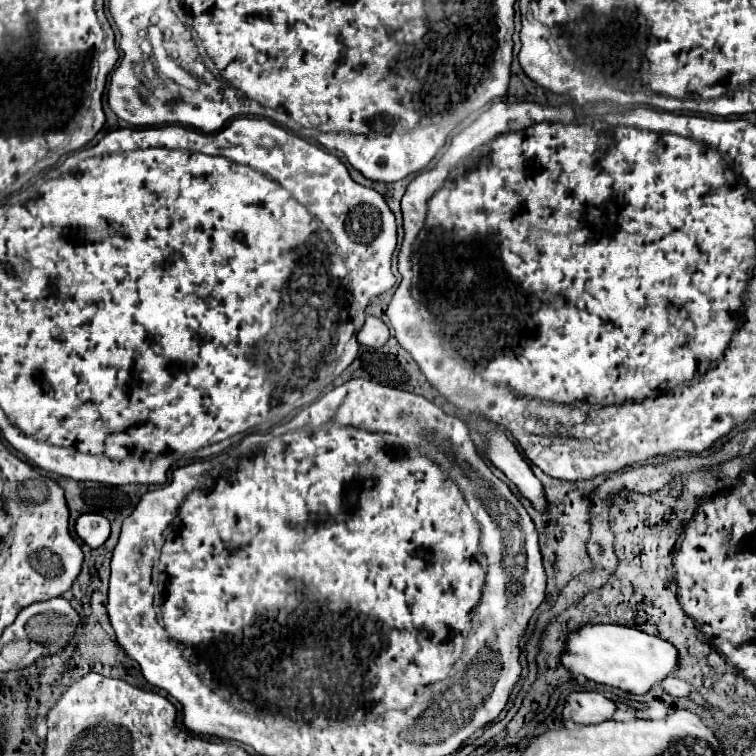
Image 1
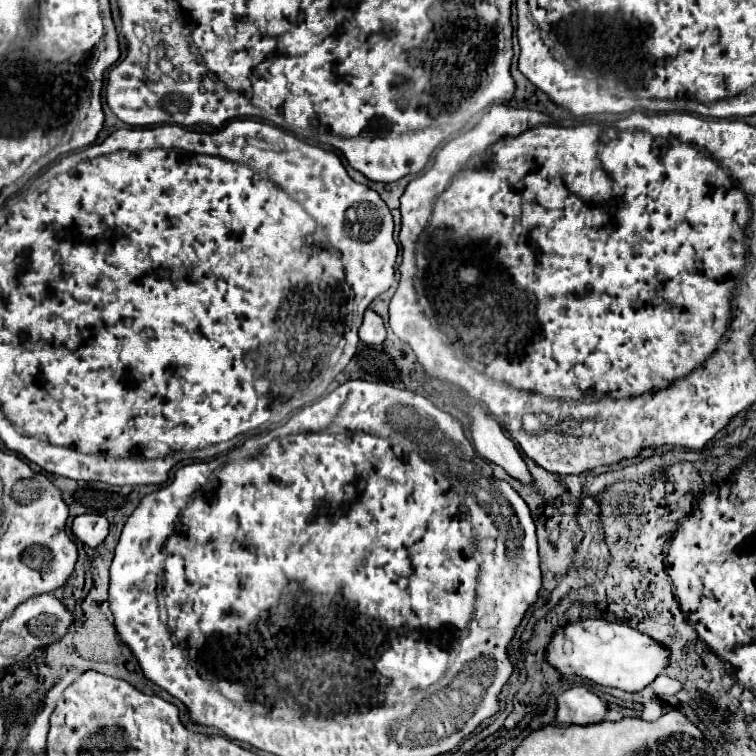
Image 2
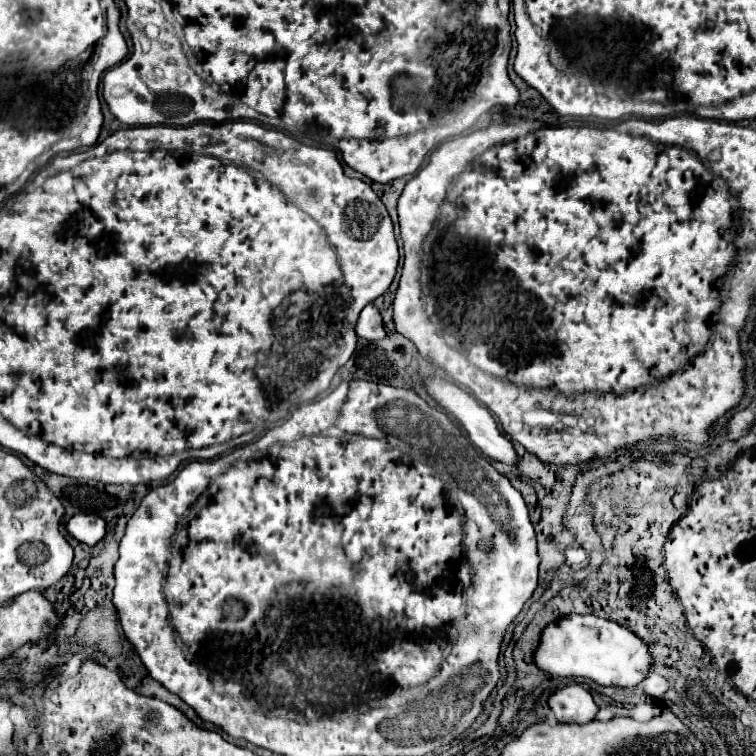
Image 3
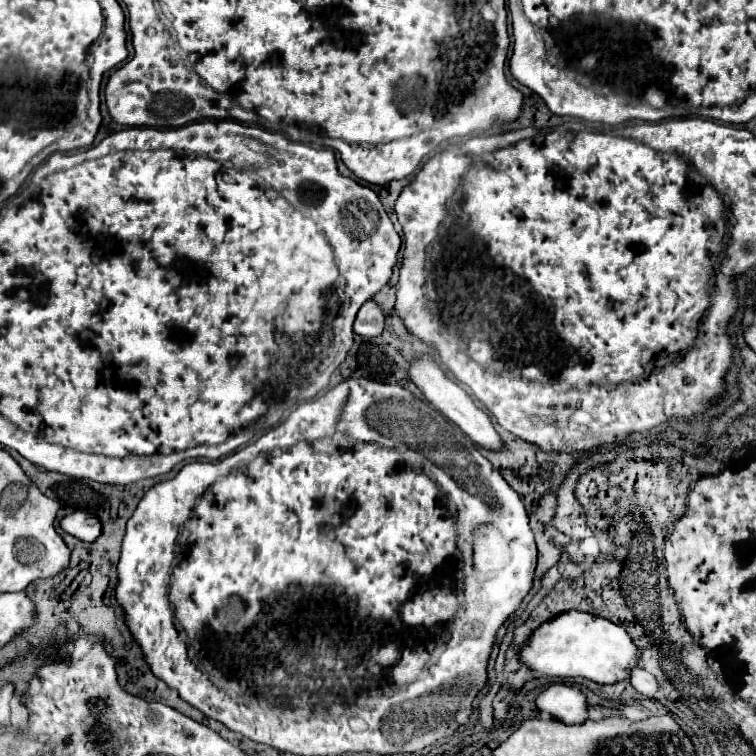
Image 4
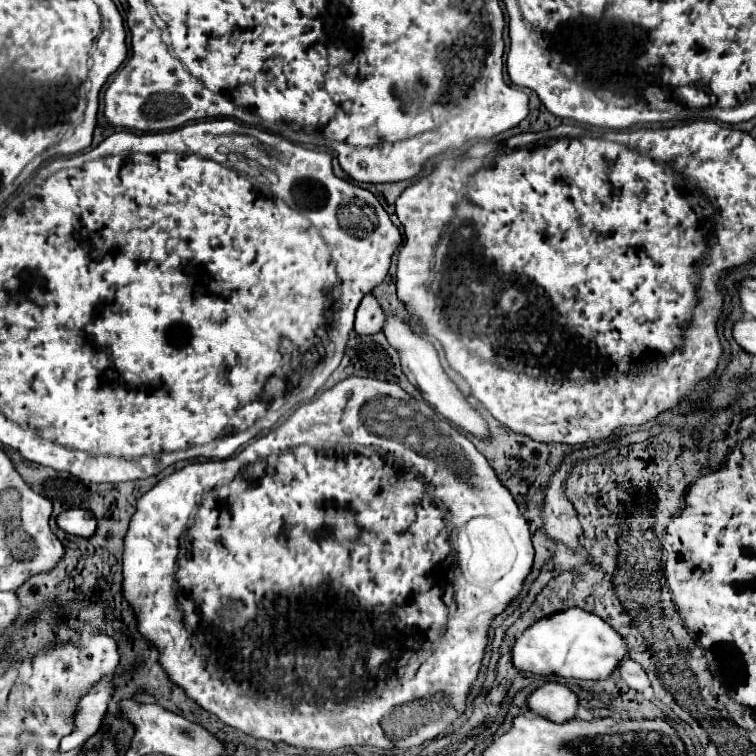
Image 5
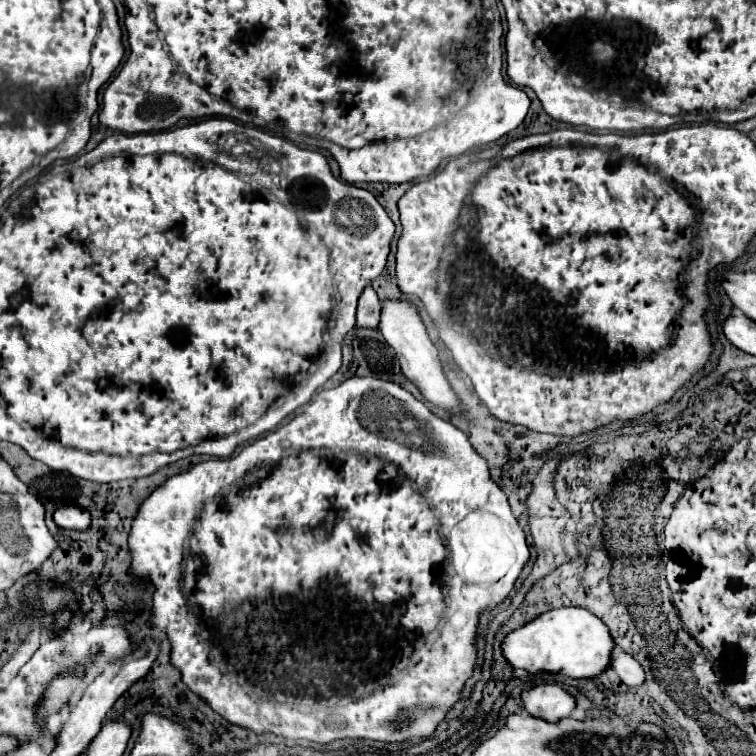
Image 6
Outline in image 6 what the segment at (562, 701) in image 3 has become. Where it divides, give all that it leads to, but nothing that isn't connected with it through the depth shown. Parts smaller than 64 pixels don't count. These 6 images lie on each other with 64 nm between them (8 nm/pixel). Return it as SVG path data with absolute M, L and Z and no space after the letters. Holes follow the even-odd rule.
M558 684L532 686L530 690L526 690L522 694L522 702L524 702L524 708L532 716L544 718L548 722L558 722L558 720L570 716L570 712L576 706L574 696L570 696Z

